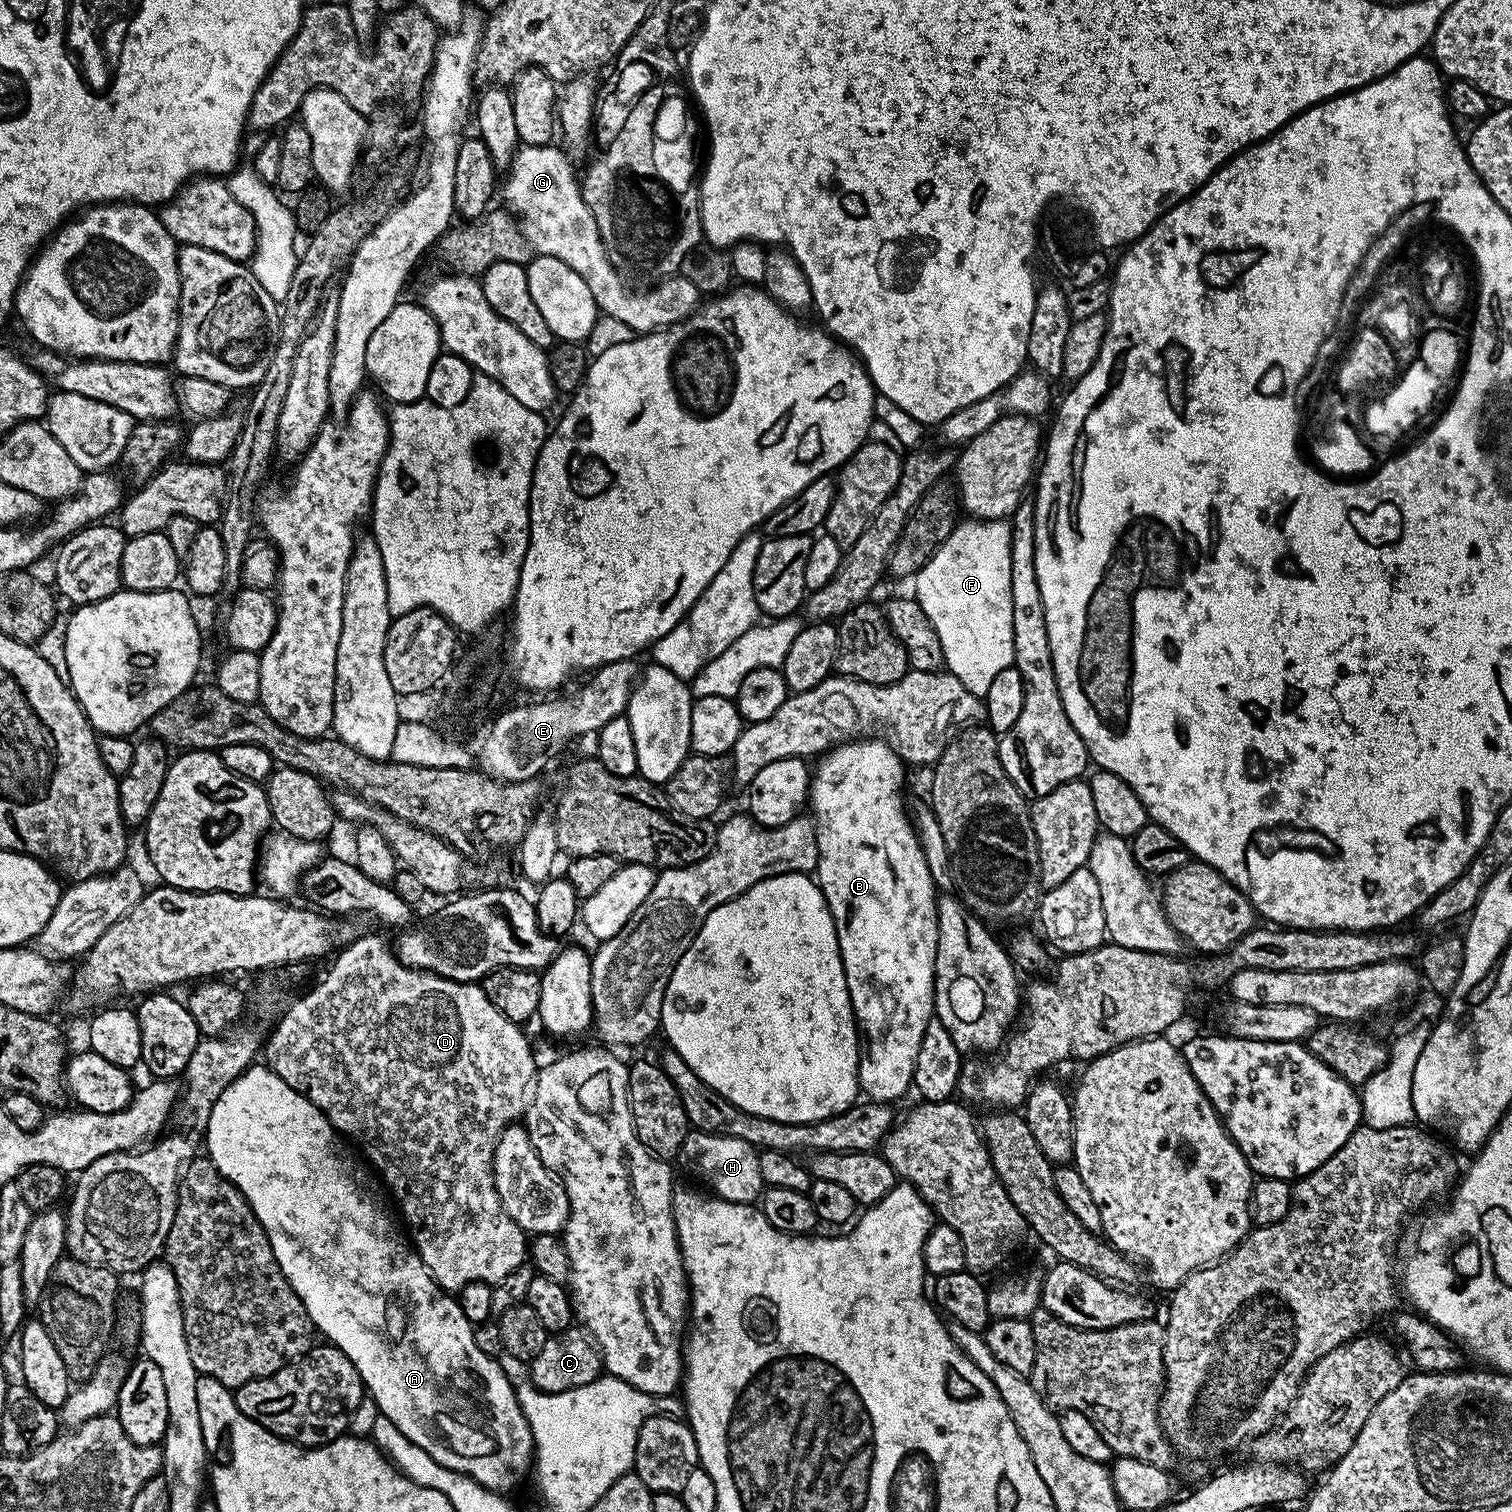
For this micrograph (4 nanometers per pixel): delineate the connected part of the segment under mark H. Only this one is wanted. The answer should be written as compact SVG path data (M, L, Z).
M692 1130L682 1142L678 1160L694 1175L701 1176L721 1201L729 1204L750 1204L759 1201L766 1187L762 1170L758 1170L759 1157L760 1152L752 1145L742 1142L742 1138L715 1136L709 1132Z

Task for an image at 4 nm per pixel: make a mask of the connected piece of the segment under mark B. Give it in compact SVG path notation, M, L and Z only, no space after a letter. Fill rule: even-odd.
M876 739L835 745L817 768L815 765L810 780L810 815L816 821L818 842L814 876L836 924L836 941L860 1037L860 1092L872 1102L893 1102L913 1087L918 1046L922 1046L922 1034L926 1034L926 1026L934 1016L938 889L930 878L930 866L926 866L913 817L909 809L904 809L900 797L906 765L891 744Z

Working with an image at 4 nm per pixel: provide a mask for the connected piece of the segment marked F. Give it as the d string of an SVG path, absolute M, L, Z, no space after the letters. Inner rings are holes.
M968 518L957 523L956 529L950 534L950 538L946 538L946 542L942 542L942 546L938 546L938 550L930 558L930 562L926 562L926 566L922 566L922 570L916 573L914 583L916 583L916 592L914 599L920 604L922 610L926 614L926 618L933 624L934 630L938 634L938 642L941 643L942 654L944 655L943 667L951 672L954 678L958 678L958 682L962 682L965 693L969 697L983 698L986 690L990 690L990 685L994 683L994 677L1002 674L1002 670L1013 667L1012 659L1014 658L1014 606L1010 598L1010 534L1012 533L1012 525L1007 519L1003 520L977 520Z

